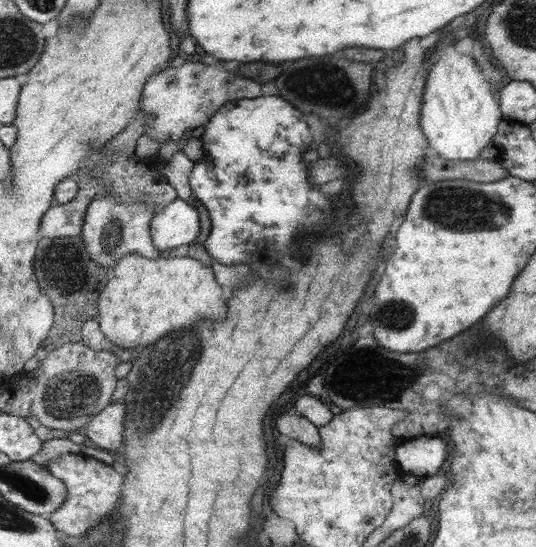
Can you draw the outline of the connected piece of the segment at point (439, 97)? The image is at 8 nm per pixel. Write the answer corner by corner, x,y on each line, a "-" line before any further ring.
446,34
439,38
431,54
431,67
423,91
422,130
428,144
439,157
449,161
471,161
479,158
483,147
494,141
504,119
499,99
493,97
491,83
483,77
481,67
469,55
455,51
456,39

